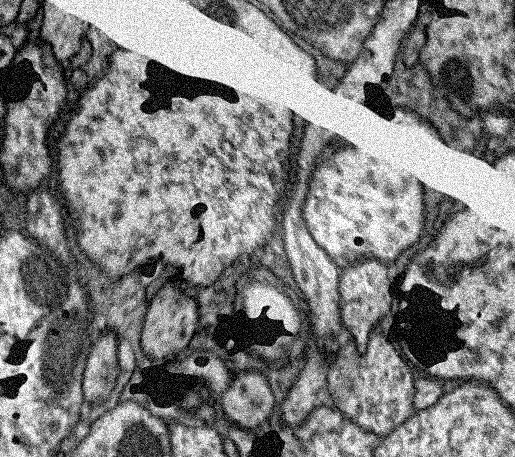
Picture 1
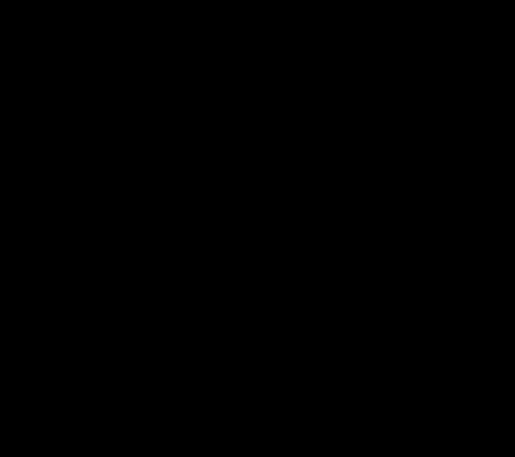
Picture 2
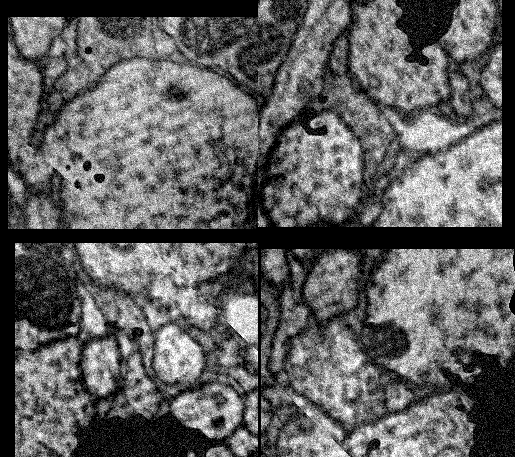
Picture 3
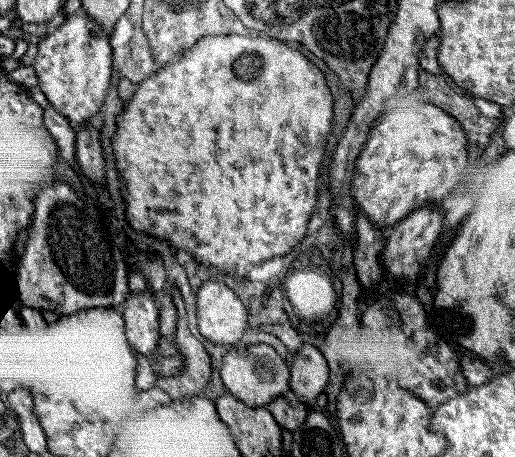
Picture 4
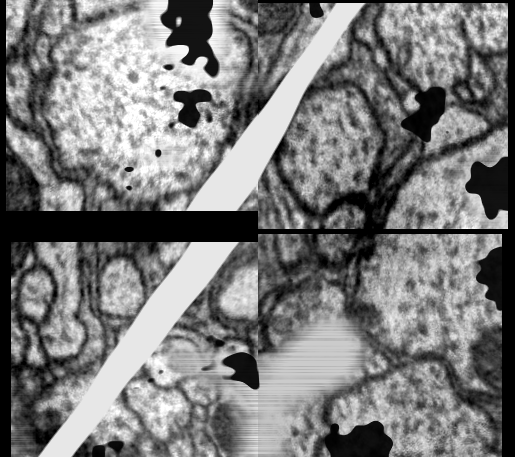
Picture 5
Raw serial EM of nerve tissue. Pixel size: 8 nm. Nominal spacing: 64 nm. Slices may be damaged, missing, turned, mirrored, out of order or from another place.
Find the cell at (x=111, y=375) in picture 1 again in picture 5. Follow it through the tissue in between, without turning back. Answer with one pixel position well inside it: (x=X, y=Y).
(x=35, y=291)

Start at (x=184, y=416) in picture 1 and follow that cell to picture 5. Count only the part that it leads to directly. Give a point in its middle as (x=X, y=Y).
(x=169, y=361)

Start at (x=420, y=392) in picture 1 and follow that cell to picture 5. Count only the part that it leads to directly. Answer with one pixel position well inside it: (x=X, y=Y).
(x=374, y=362)

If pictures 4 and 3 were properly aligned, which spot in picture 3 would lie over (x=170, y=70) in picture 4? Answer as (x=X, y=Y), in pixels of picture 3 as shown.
(x=104, y=91)

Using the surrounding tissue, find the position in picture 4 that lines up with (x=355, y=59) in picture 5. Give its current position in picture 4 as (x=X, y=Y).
(x=423, y=80)

